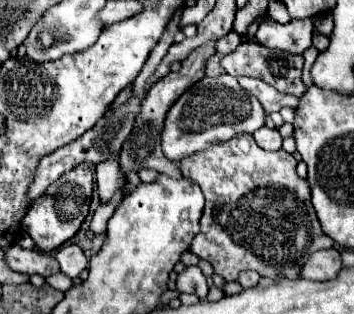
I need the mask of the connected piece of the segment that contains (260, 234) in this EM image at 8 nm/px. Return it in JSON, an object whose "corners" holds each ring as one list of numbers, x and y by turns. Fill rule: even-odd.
{"corners":[[237,134,229,142,213,144,179,162,185,176,195,180,205,196,201,232,193,238,189,252,207,260,225,280,237,280,243,270,257,270,265,278,299,278,299,268,309,254,331,248,335,242,321,232,315,208,311,206,309,182,295,172,297,160,283,148,269,152,257,146,251,134]]}

